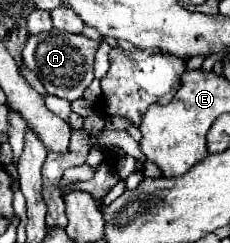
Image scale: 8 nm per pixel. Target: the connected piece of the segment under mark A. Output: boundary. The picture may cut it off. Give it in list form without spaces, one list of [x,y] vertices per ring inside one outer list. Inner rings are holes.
[[[51,29],[47,33],[31,35],[23,49],[23,63],[35,71],[49,95],[75,101],[93,81],[93,59],[99,49],[99,41],[87,39],[83,35],[73,35],[67,31]]]

